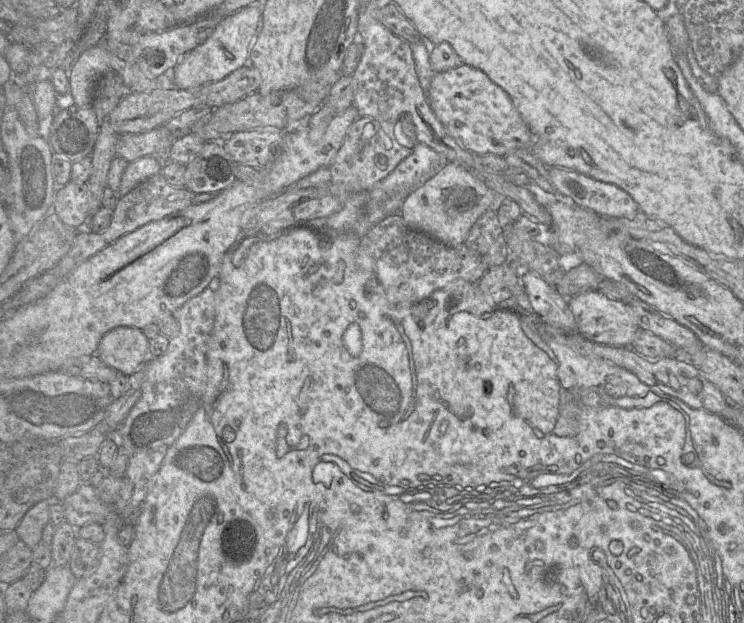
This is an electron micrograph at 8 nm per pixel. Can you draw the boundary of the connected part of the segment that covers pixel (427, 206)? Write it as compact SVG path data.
M447 163L432 179L416 188L407 197L400 210L400 215L410 228L426 233L446 246L458 247L465 243L469 230L478 218L489 209L496 212L504 198L459 164Z

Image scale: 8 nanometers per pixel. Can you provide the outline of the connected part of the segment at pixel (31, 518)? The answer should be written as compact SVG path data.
M42 500L34 504L15 528L19 540L31 549L41 542L43 528L49 522L50 500Z

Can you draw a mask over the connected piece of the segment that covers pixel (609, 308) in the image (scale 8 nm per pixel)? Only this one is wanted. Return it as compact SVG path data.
M587 291L566 299L581 336L597 344L630 347L640 328L627 303L609 299L598 291Z

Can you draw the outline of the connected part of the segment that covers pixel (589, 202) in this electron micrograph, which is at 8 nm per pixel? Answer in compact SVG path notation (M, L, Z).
M549 167L548 174L559 193L600 216L633 218L640 212L632 197L614 184L565 167Z

